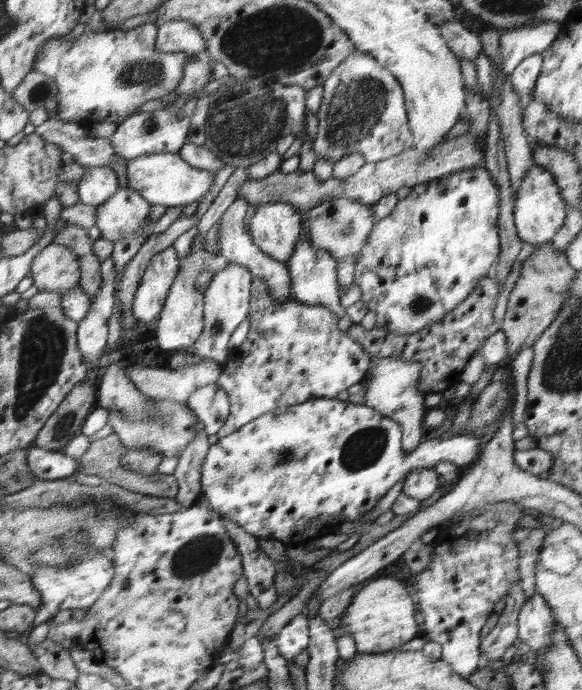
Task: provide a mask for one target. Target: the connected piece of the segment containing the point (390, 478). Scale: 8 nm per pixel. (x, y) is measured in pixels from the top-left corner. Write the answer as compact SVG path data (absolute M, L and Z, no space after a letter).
M337 398L325 399L310 399L306 403L298 404L294 407L280 407L274 411L270 411L266 415L259 416L250 423L245 424L240 430L220 438L216 443L209 446L204 464L202 464L201 474L201 495L206 497L209 508L216 513L220 513L226 521L231 521L244 529L246 533L253 535L258 540L273 539L275 542L289 545L305 545L311 541L318 540L324 536L336 534L336 530L340 529L340 524L356 521L360 516L364 517L367 512L370 512L383 498L389 490L391 490L396 482L400 482L411 472L434 468L439 463L450 462L458 468L466 468L467 465L474 463L477 457L480 457L480 435L461 433L456 436L444 436L434 439L424 440L412 451L406 453L406 450L401 445L402 429L398 421L386 418L381 412L374 410L366 405L352 403L351 401L340 401Z

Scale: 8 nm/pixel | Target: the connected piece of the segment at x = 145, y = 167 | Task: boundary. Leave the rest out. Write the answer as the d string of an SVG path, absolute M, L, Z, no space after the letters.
M151 153L128 159L128 162L128 187L140 193L151 204L185 207L192 202L200 203L215 182L213 173L190 165L178 153Z

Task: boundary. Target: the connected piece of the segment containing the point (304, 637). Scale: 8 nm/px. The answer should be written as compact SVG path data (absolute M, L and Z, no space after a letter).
M305 613L296 615L275 637L282 658L294 659L309 646L309 621Z

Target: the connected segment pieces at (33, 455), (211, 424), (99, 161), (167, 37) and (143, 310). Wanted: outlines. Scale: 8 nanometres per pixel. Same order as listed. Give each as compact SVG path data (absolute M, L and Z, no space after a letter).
M38 446L30 448L29 464L34 474L48 481L69 480L78 469L78 459Z
M216 383L199 386L186 402L203 422L206 434L216 434L229 415L229 398Z
M51 119L38 126L36 133L50 142L62 145L66 156L72 156L80 166L111 167L117 156L110 138L90 137L73 121Z
M186 20L161 22L157 27L159 32L155 45L161 53L186 52L186 54L195 56L205 51L206 42L202 34L199 33L198 28Z
M173 246L157 253L150 260L134 295L132 310L137 320L150 323L159 318L179 268L181 260Z

